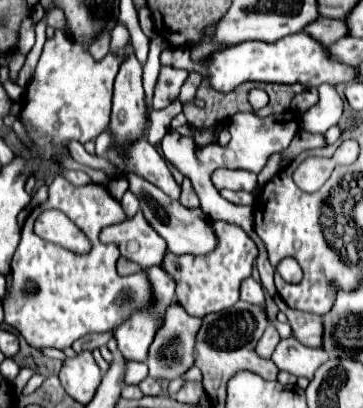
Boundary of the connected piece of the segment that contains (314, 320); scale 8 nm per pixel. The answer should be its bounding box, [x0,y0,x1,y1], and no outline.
[275,294,323,348]

